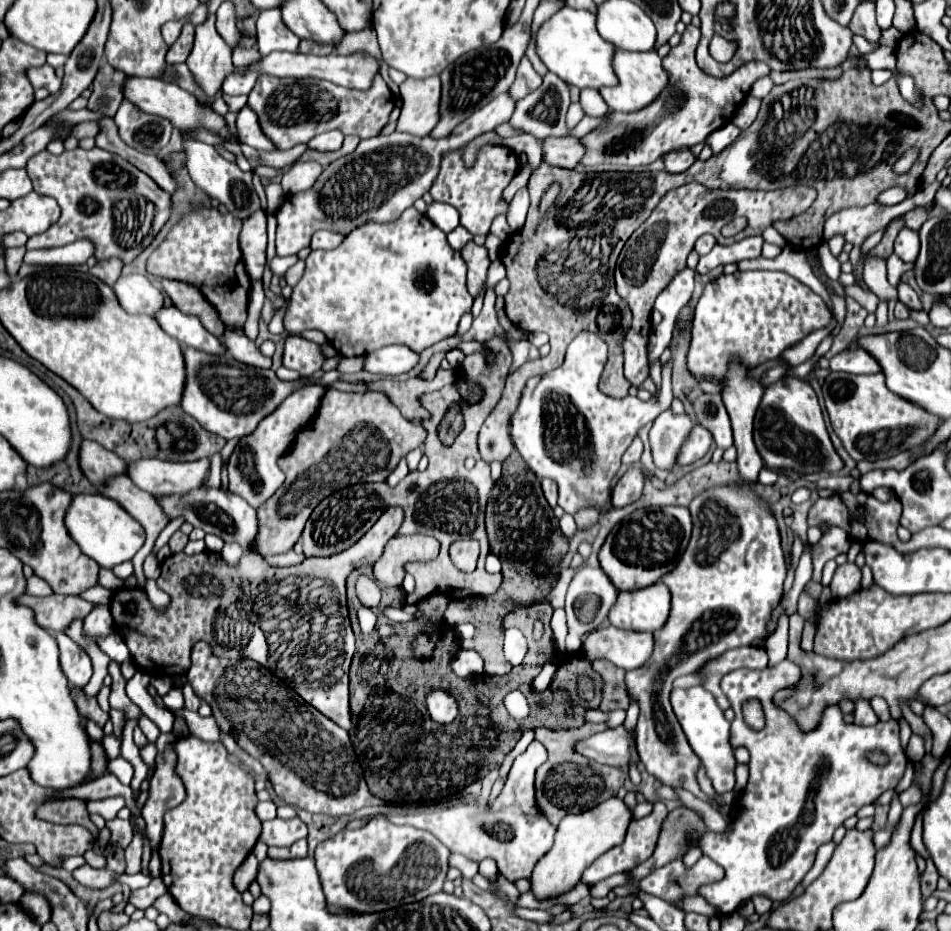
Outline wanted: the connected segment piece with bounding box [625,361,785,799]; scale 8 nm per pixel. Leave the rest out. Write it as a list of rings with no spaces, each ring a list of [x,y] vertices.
[[[737,361],[731,363],[731,373],[725,379],[725,391],[723,391],[723,403],[729,411],[733,433],[735,433],[735,447],[737,447],[737,465],[739,465],[739,475],[741,475],[741,485],[739,487],[715,487],[709,489],[709,493],[701,493],[701,497],[695,497],[691,501],[689,511],[693,517],[693,535],[691,541],[679,561],[679,565],[667,573],[661,581],[669,587],[671,591],[671,617],[667,619],[667,625],[659,631],[655,631],[655,657],[651,657],[651,663],[643,665],[643,669],[627,671],[625,683],[627,683],[627,693],[633,695],[639,701],[641,713],[635,729],[635,741],[639,749],[641,763],[645,765],[647,773],[659,779],[663,785],[669,787],[683,787],[691,791],[699,799],[707,799],[703,791],[699,789],[697,783],[697,771],[701,767],[699,757],[691,749],[673,709],[669,703],[669,693],[671,693],[671,683],[679,675],[689,675],[695,673],[707,659],[721,655],[723,651],[731,647],[743,647],[751,645],[753,641],[761,639],[765,641],[769,637],[769,621],[773,615],[773,609],[779,605],[781,595],[783,595],[783,583],[785,583],[785,557],[781,551],[781,539],[779,539],[779,529],[777,523],[769,511],[769,507],[751,493],[747,487],[749,481],[757,481],[757,475],[763,467],[763,459],[759,457],[759,451],[753,443],[753,419],[759,407],[759,401],[763,397],[763,385],[759,381],[751,381],[747,377],[747,369],[739,365]]]

